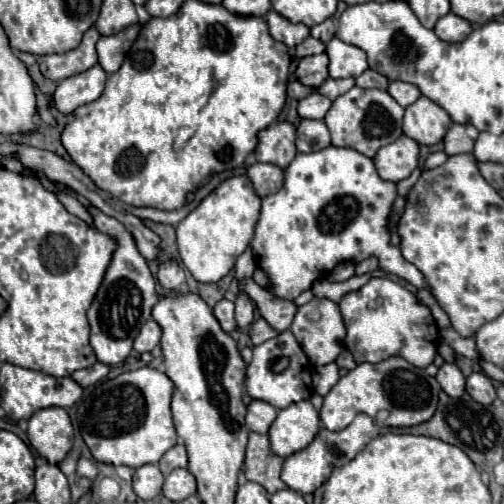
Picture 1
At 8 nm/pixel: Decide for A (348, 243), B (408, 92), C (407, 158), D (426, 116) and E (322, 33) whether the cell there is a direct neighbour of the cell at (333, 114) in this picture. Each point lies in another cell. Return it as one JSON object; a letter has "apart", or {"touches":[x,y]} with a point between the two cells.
{"A":{"touches":[353,149]},"B":{"touches":[394,99]},"C":{"touches":[388,145]},"D":{"touches":[401,121]},"E":"apart"}

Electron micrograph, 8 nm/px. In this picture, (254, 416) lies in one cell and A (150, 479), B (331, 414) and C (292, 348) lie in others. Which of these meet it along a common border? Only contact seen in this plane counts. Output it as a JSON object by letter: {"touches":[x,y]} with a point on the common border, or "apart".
{"A":"apart","B":"apart","C":{"touches":[266,402]}}

